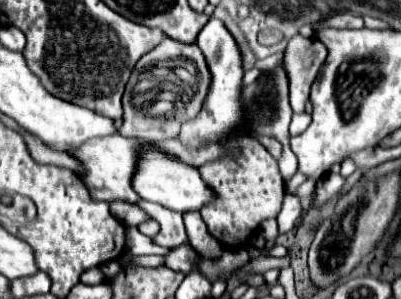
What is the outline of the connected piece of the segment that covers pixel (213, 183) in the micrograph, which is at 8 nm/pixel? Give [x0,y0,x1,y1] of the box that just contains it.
[198,139,286,249]

